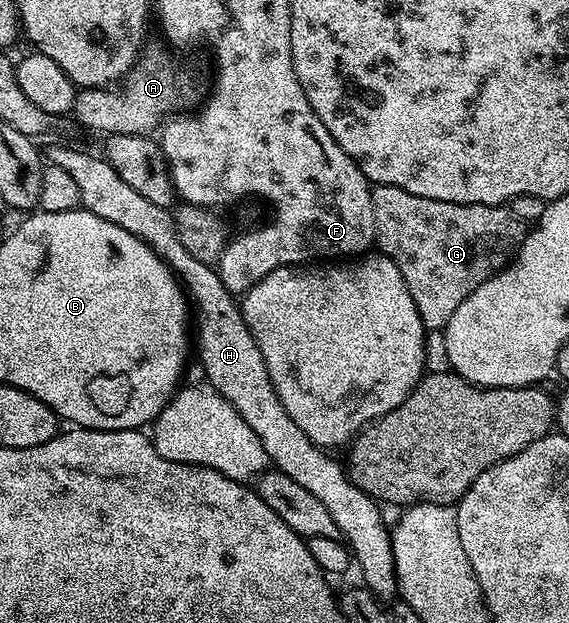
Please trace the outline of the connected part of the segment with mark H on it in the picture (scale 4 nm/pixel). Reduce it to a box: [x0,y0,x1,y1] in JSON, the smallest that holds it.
[44,145,398,599]

